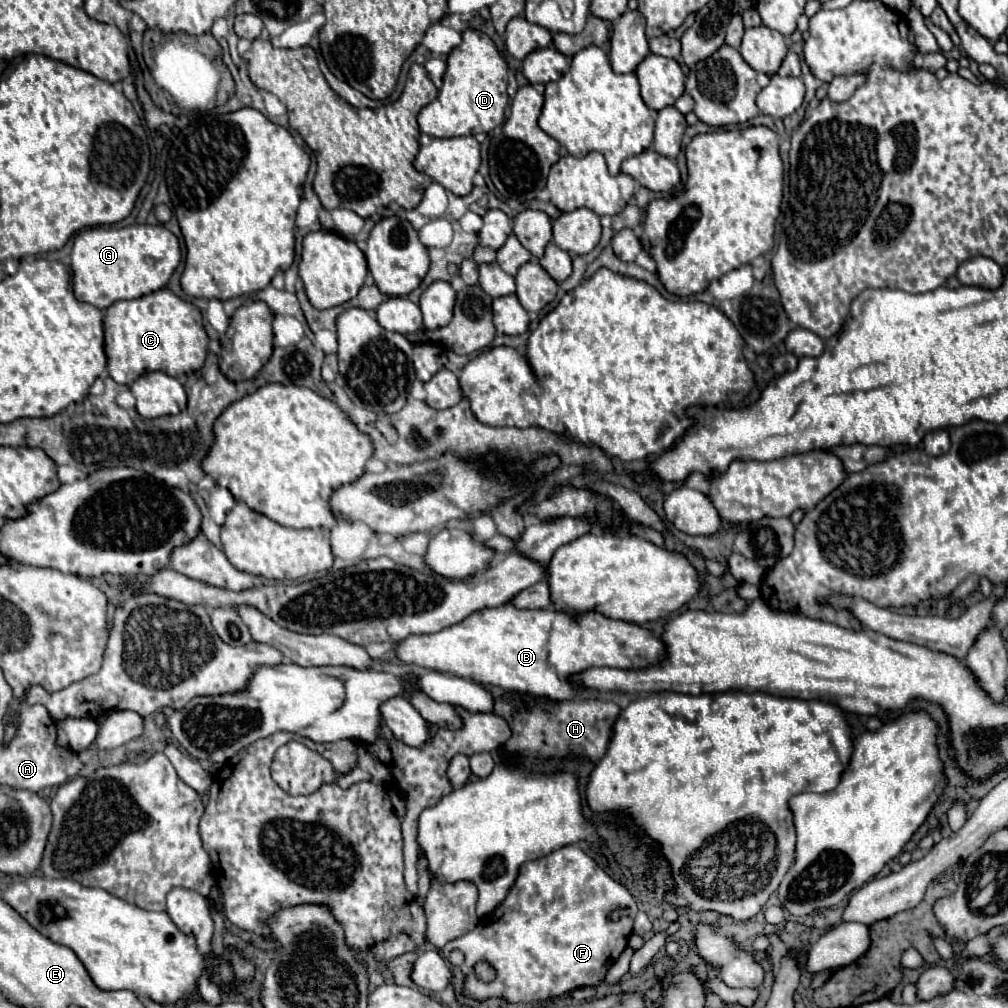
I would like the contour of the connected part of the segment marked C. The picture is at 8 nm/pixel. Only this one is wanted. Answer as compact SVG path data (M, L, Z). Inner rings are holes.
M162 288L136 300L114 302L106 310L104 350L108 356L108 372L118 384L132 384L138 376L152 370L178 378L204 366L208 334L200 310L194 304L180 300L172 290Z

